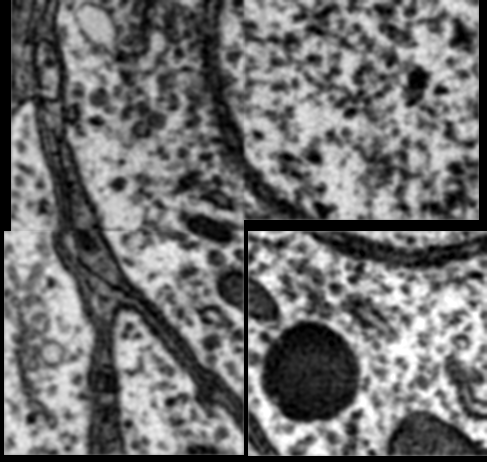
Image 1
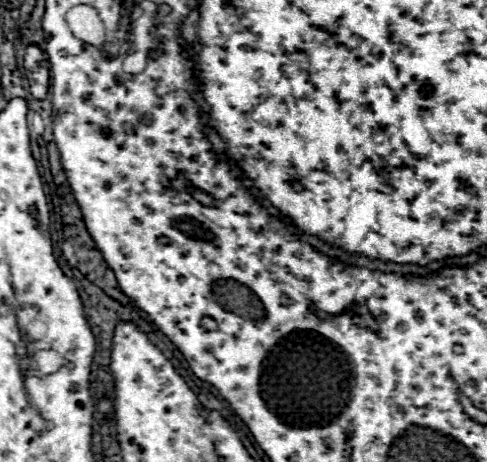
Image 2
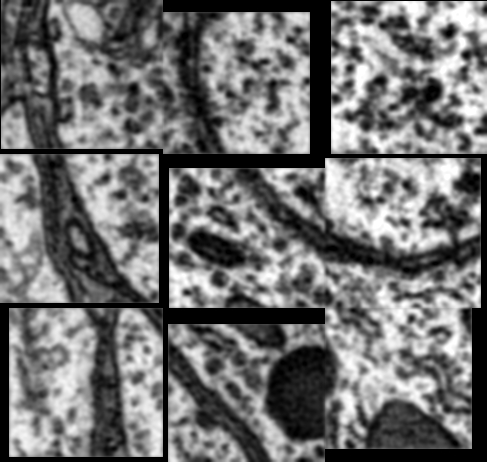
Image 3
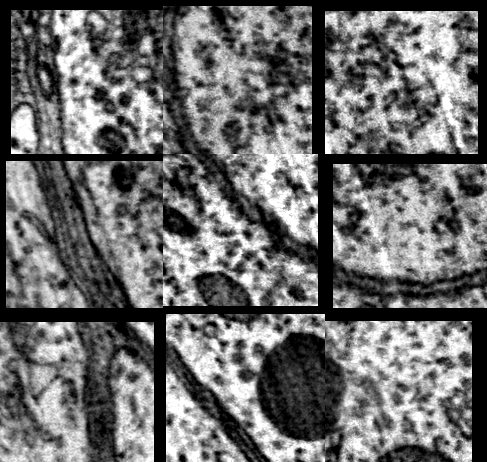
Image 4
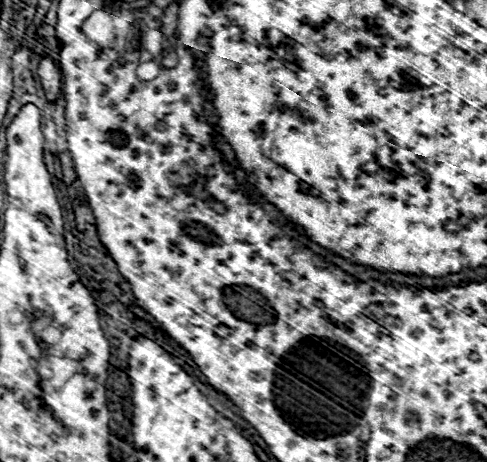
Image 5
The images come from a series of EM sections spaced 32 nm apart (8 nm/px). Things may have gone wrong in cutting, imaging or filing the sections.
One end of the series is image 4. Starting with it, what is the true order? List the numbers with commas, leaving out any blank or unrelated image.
4, 5, 2, 1, 3

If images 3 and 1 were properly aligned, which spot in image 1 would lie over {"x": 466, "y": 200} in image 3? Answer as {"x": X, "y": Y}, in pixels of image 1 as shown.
{"x": 463, "y": 184}

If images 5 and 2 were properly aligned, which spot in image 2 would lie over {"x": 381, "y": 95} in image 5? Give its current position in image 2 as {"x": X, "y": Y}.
{"x": 395, "y": 102}

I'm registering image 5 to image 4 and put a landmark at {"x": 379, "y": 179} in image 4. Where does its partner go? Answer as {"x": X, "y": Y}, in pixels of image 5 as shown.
{"x": 386, "y": 177}

